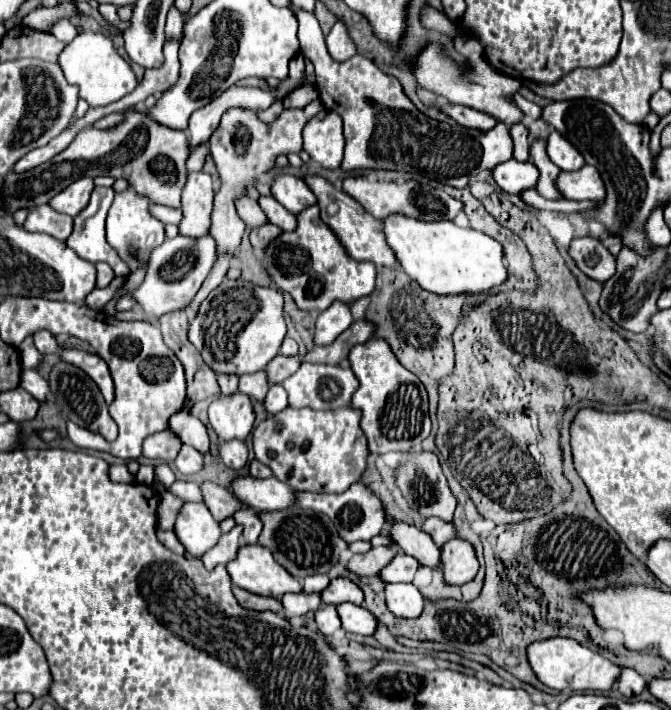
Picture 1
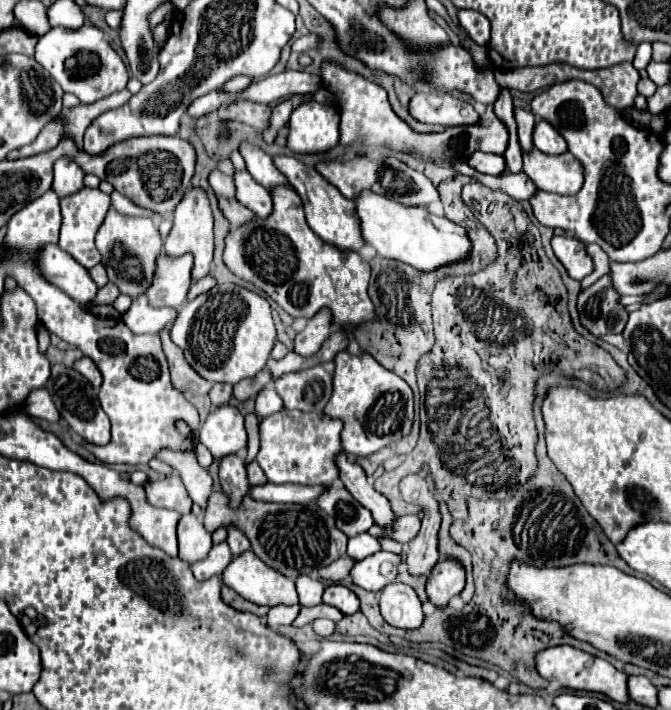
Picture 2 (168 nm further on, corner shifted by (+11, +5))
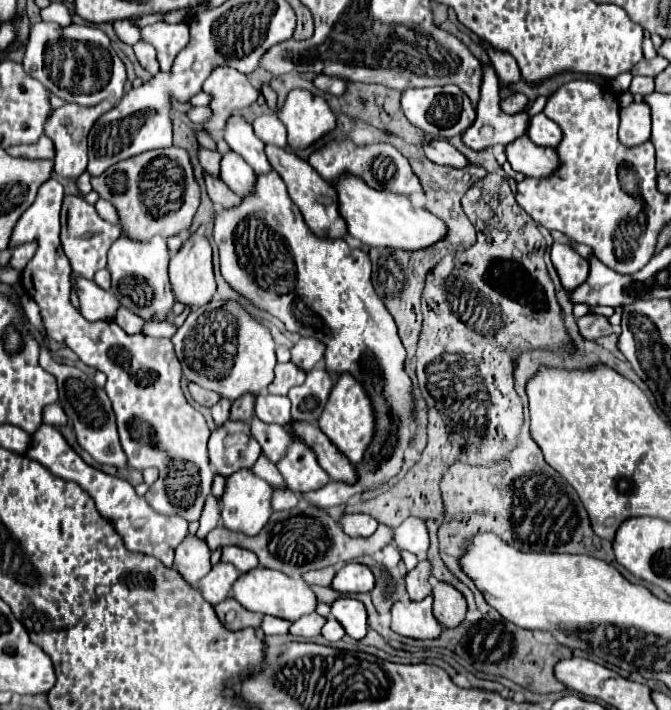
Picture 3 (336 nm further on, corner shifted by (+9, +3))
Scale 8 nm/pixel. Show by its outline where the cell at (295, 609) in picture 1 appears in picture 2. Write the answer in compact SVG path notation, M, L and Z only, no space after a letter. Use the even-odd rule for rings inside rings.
M277 605L277 607L271 607L269 609L269 615L267 615L267 625L269 627L277 627L277 625L291 625L295 621L295 617L299 615L299 605L291 605L291 607L285 607L285 605Z

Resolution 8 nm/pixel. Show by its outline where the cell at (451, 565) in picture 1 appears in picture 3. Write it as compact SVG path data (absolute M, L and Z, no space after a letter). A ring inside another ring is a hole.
M439 581L433 587L433 615L445 627L457 627L467 613L465 597L449 583Z

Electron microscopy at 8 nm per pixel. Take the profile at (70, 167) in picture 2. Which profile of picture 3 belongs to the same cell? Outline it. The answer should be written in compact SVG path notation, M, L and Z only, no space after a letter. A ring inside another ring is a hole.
M103 101L95 107L79 107L77 103L67 103L51 113L51 119L47 121L45 135L55 143L55 167L53 171L59 177L77 179L87 169L87 135L93 127L93 123L107 111L113 109L111 101Z

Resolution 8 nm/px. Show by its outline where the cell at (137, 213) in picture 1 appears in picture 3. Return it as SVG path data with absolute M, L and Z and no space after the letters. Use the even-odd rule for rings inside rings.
M121 233L119 239L113 241L107 259L109 259L107 269L111 273L111 293L119 299L123 307L127 307L129 311L133 311L143 319L151 319L151 317L163 319L171 313L175 295L167 273L169 249L167 249L167 241L161 235L155 235L149 241L137 241Z

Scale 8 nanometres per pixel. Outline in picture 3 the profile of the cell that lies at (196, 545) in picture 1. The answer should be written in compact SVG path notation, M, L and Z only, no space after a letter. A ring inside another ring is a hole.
M187 535L183 543L175 549L175 561L173 567L187 579L187 583L197 585L207 571L211 571L211 549L207 547L205 539L199 539L197 535Z

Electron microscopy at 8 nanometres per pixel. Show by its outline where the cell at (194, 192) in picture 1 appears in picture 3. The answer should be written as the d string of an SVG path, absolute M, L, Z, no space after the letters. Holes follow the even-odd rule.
M191 233L169 263L169 279L177 301L201 307L215 293L211 243L201 233Z

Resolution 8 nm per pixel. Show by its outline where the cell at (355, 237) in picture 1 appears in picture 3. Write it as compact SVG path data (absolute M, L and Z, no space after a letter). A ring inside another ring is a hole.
M275 145L265 147L265 155L271 163L271 167L281 175L281 179L287 185L289 197L293 203L299 207L299 211L305 217L305 223L317 237L327 237L327 239L343 239L347 235L347 223L339 213L339 201L337 201L337 191L331 183L321 179L321 175L303 159L299 159L295 153L285 151Z

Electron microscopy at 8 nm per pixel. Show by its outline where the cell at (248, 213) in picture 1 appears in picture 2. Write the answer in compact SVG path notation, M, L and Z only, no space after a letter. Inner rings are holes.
M213 169L209 173L209 185L213 187L213 191L217 193L217 197L235 197L235 185L233 179L217 169Z

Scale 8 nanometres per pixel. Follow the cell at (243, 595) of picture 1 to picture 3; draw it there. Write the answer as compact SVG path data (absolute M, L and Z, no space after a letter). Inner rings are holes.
M227 597L225 601L217 603L217 605L215 605L215 611L217 611L217 617L223 621L223 625L229 627L231 631L245 629L245 627L255 627L255 629L259 629L261 619L263 619L261 613L247 611L247 609L241 607L233 597Z

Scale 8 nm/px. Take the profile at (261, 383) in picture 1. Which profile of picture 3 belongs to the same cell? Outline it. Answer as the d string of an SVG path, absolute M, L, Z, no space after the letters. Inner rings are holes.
M261 453L261 455L259 455L259 459L257 459L257 461L255 461L255 465L251 467L251 471L253 471L257 477L261 477L261 479L269 481L273 487L285 487L283 477L279 475L279 471L277 471L275 463L271 463L271 461L269 461L269 457L267 457L265 453Z

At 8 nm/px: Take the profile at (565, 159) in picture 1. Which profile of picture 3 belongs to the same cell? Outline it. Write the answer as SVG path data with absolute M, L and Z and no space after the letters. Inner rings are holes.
M543 113L535 115L531 119L531 129L529 129L529 139L535 143L535 145L541 145L541 147L551 147L555 149L559 143L561 143L561 129L551 121L547 119Z

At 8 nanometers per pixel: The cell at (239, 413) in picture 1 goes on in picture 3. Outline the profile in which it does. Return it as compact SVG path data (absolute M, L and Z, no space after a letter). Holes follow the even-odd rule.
M229 419L229 423L211 431L209 461L223 477L229 477L237 469L251 469L251 463L255 463L259 453L261 447L251 435L249 423Z

